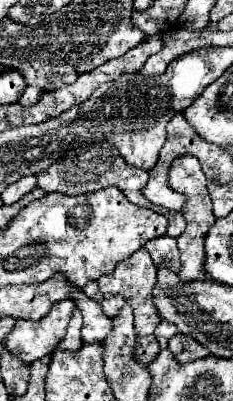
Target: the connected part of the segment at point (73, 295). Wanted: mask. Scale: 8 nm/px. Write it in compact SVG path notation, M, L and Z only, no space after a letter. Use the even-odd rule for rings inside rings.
M71 290L69 298L77 304L77 310L83 314L83 330L81 338L83 342L103 342L107 332L111 332L111 318L103 316L103 310L97 302L87 298L79 290Z

